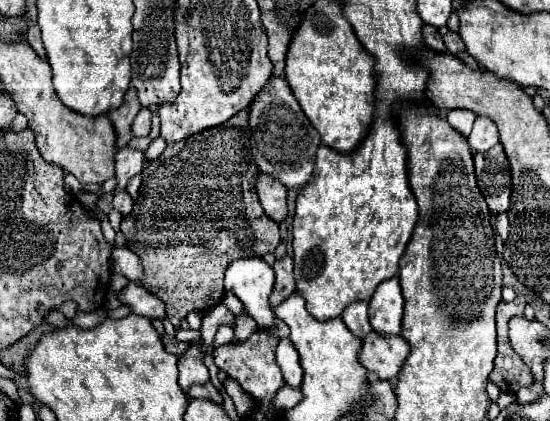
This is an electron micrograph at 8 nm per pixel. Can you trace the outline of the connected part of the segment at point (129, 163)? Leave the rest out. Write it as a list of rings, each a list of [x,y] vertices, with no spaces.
[[[123,147],[115,155],[115,177],[117,177],[117,189],[125,189],[129,179],[141,173],[145,167],[145,157],[143,151]]]

